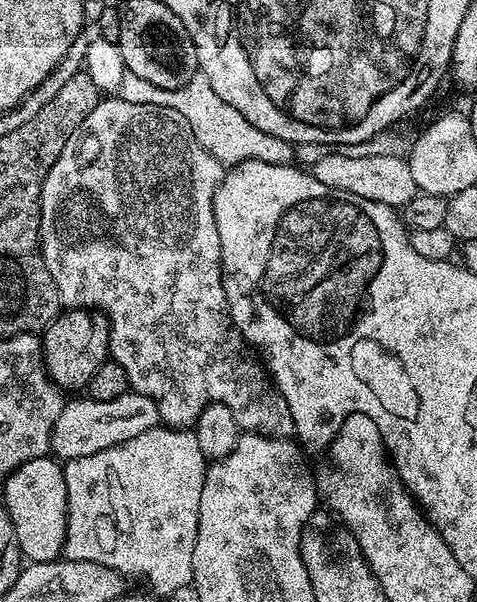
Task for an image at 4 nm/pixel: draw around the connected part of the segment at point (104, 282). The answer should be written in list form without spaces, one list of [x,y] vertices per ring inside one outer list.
[[[118,96],[104,97],[97,108],[93,108],[93,112],[81,120],[69,140],[65,140],[65,148],[61,148],[57,164],[53,164],[53,168],[49,168],[49,176],[45,176],[39,197],[39,251],[43,253],[49,276],[53,276],[53,284],[57,284],[59,300],[64,307],[101,310],[111,319],[110,361],[125,368],[127,384],[132,391],[151,397],[156,402],[162,425],[172,428],[194,427],[210,402],[220,402],[229,408],[229,412],[233,412],[233,420],[237,420],[240,431],[270,438],[294,439],[293,412],[289,412],[285,396],[281,396],[264,363],[256,357],[252,347],[247,345],[233,324],[227,307],[221,264],[221,236],[217,236],[217,220],[213,216],[213,196],[224,173],[223,163],[217,161],[205,148],[201,148],[197,136],[193,136],[193,128],[189,128],[181,112],[173,112],[173,108],[161,108],[157,104],[129,104],[129,100]]]

